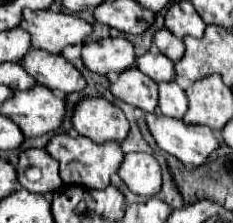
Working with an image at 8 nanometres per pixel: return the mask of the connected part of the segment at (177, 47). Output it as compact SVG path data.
M161 28L153 34L153 44L173 62L177 62L183 52L185 52L185 46L183 46L183 40L177 38L175 34L171 34L167 28Z

